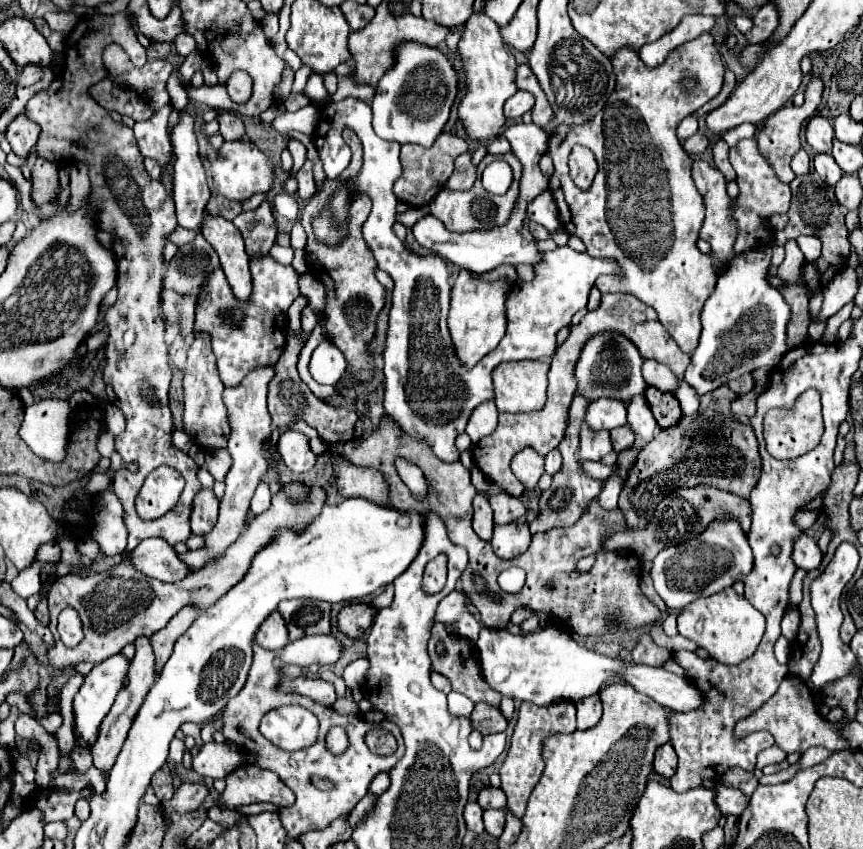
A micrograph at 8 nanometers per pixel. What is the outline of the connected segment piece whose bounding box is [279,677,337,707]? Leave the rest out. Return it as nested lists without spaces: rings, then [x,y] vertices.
[[[305,677],[285,679],[279,683],[279,689],[283,689],[283,693],[299,693],[311,697],[315,703],[321,703],[325,707],[331,707],[337,699],[333,685],[321,679],[305,679]]]

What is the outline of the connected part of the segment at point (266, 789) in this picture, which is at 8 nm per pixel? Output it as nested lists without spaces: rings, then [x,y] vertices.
[[[241,765],[227,775],[219,809],[237,809],[254,803],[289,807],[295,803],[295,795],[275,773],[261,771],[255,765]]]

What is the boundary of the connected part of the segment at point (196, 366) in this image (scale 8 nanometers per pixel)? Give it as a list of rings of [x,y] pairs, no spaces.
[[[195,335],[195,341],[193,341],[189,357],[187,357],[183,389],[185,389],[185,411],[183,411],[185,433],[189,433],[191,438],[197,437],[195,438],[197,443],[207,441],[207,449],[227,447],[229,423],[227,423],[227,409],[221,399],[221,393],[225,387],[219,379],[215,355],[211,351],[211,343],[209,343],[207,335]]]

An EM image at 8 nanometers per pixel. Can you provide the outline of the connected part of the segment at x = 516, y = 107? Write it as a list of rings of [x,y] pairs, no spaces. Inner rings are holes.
[[[517,91],[513,97],[509,97],[505,101],[505,117],[507,119],[517,119],[521,117],[525,111],[529,111],[535,103],[535,97],[527,91]]]

